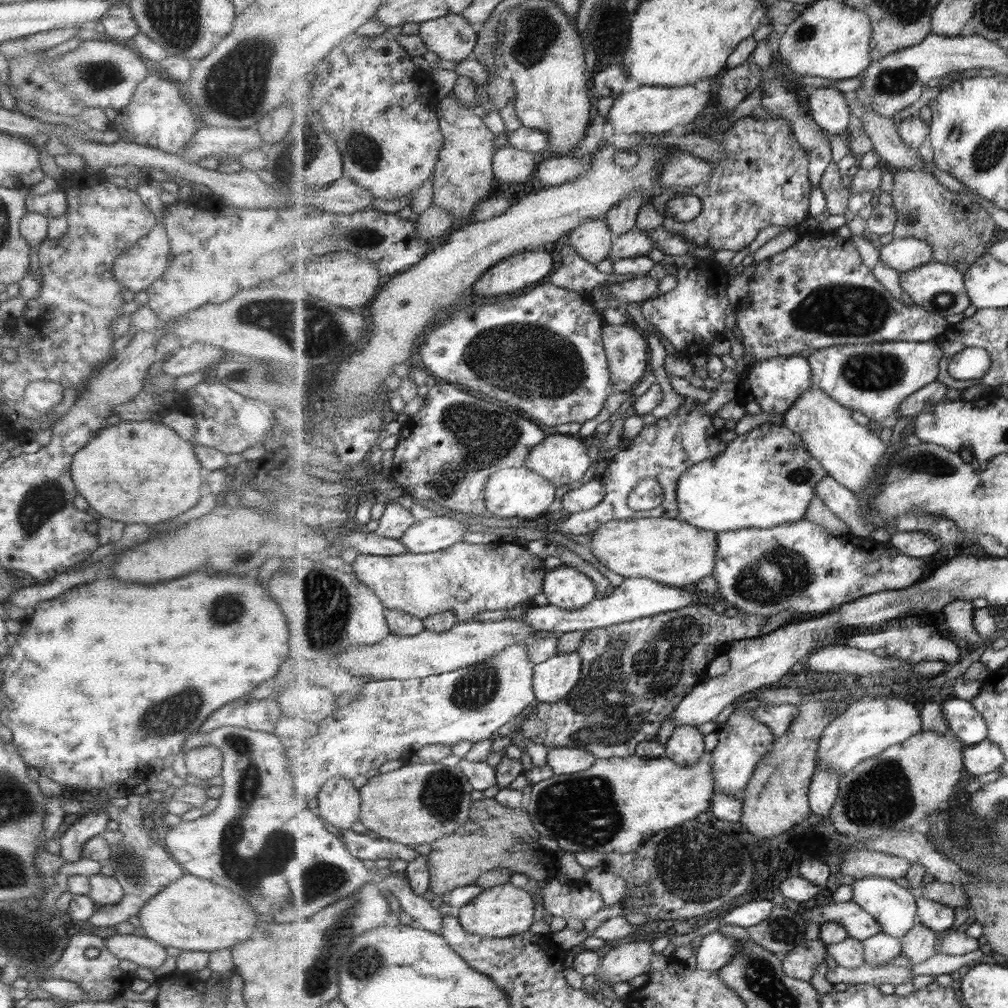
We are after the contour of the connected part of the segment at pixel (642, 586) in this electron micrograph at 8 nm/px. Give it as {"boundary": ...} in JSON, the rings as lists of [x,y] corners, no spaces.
{"boundary":[[[628,578],[624,579],[610,595],[599,595],[582,609],[565,610],[551,603],[545,606],[531,605],[522,618],[537,631],[546,630],[555,633],[575,632],[579,630],[592,631],[691,606],[693,602],[704,604],[700,597],[701,595],[694,591],[689,592],[689,588],[669,586],[668,584],[655,582],[649,578]]]}

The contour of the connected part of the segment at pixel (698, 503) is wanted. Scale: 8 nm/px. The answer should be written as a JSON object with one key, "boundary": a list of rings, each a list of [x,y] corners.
{"boundary":[[[766,422],[749,434],[728,443],[726,451],[711,460],[691,466],[679,479],[677,502],[679,519],[686,520],[701,530],[717,533],[746,528],[769,529],[782,524],[799,522],[805,518],[807,506],[817,494],[818,482],[829,476],[822,463],[806,449],[806,443],[795,431],[784,424]]]}

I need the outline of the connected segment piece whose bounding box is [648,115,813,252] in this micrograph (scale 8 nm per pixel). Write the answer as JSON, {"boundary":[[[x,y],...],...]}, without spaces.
{"boundary":[[[751,115],[741,117],[723,132],[719,141],[725,143],[726,156],[718,162],[711,162],[714,173],[707,183],[683,189],[673,187],[648,199],[663,215],[667,215],[668,197],[680,190],[699,197],[703,202],[703,211],[698,218],[679,222],[667,216],[663,223],[665,229],[691,239],[700,248],[738,252],[753,244],[759,232],[768,226],[792,230],[793,226],[811,216],[811,159],[788,120],[769,115],[762,115],[759,119]]]}

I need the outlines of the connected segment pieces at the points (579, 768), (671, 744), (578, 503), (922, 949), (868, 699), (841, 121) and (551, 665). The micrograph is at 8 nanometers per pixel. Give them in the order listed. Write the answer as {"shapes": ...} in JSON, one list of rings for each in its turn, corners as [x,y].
{"shapes":[[[[582,747],[553,748],[547,753],[547,764],[555,775],[575,774],[589,770],[597,760],[596,756]]],[[[690,725],[674,728],[672,736],[664,746],[665,755],[681,766],[697,764],[706,753],[705,736],[695,726]]],[[[591,478],[590,481],[570,488],[562,496],[562,507],[569,514],[580,513],[599,506],[606,497],[606,488],[599,478]]],[[[919,921],[902,940],[902,954],[915,965],[931,959],[939,952],[938,935],[937,932]]],[[[867,695],[849,705],[845,713],[831,721],[831,726],[827,726],[822,745],[819,746],[818,769],[819,766],[826,766],[844,776],[863,761],[879,756],[887,748],[902,744],[923,732],[922,720],[921,710],[907,700]]],[[[814,86],[807,100],[810,116],[816,126],[831,136],[847,132],[853,116],[845,92],[832,87]]],[[[577,651],[558,654],[535,666],[534,690],[538,703],[559,703],[583,678],[583,660]]]]}

